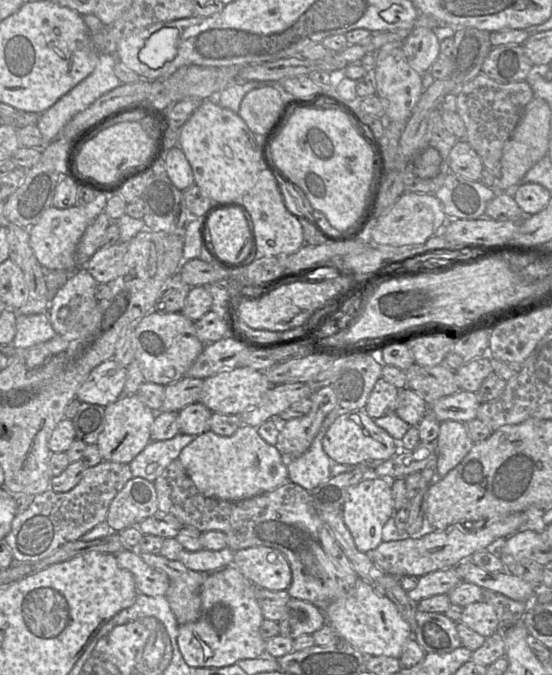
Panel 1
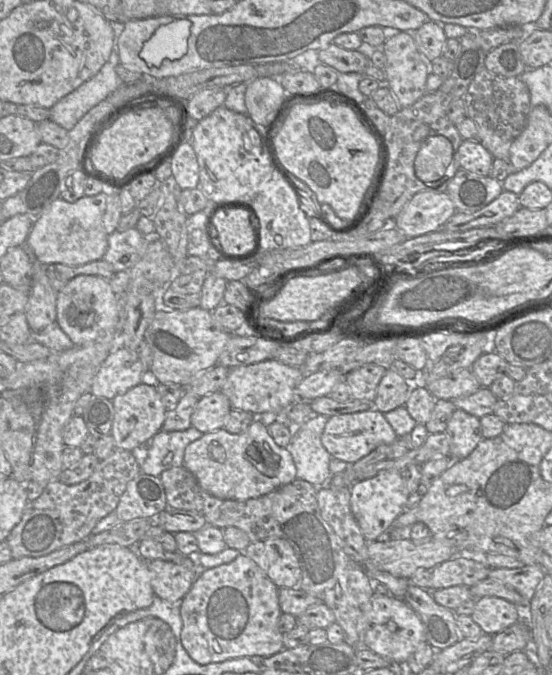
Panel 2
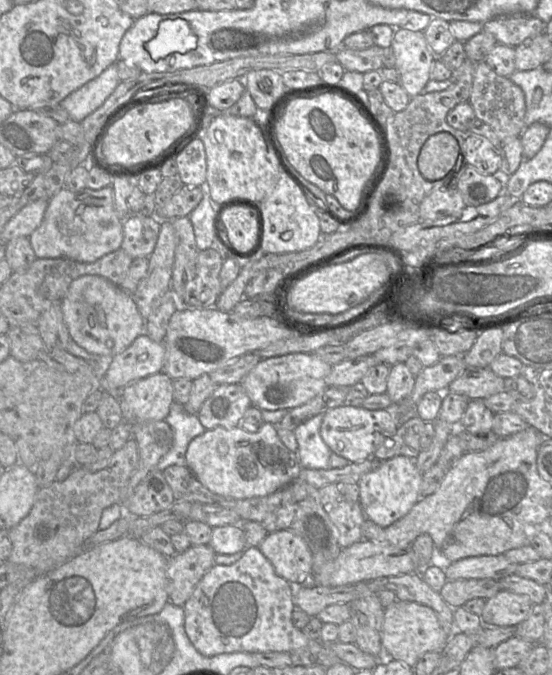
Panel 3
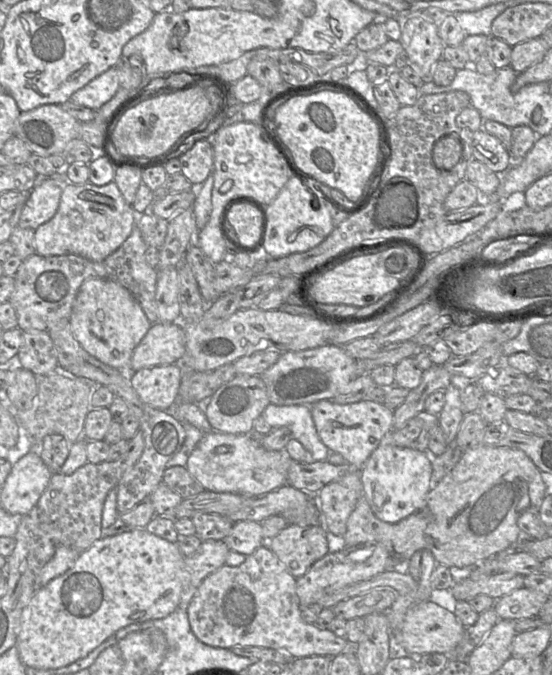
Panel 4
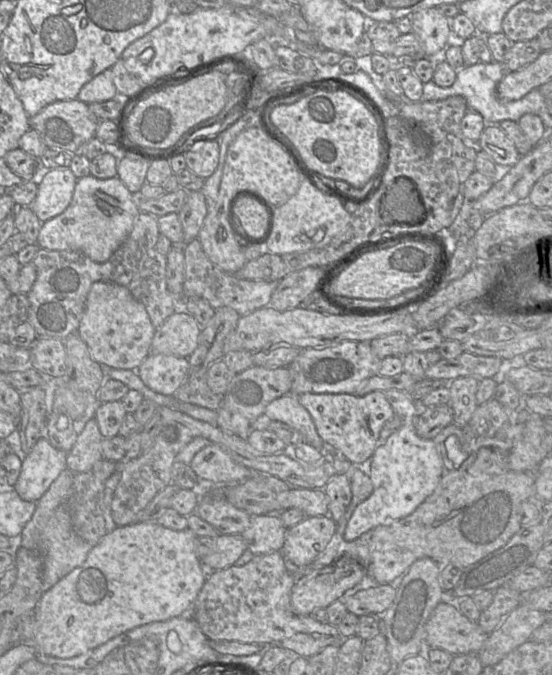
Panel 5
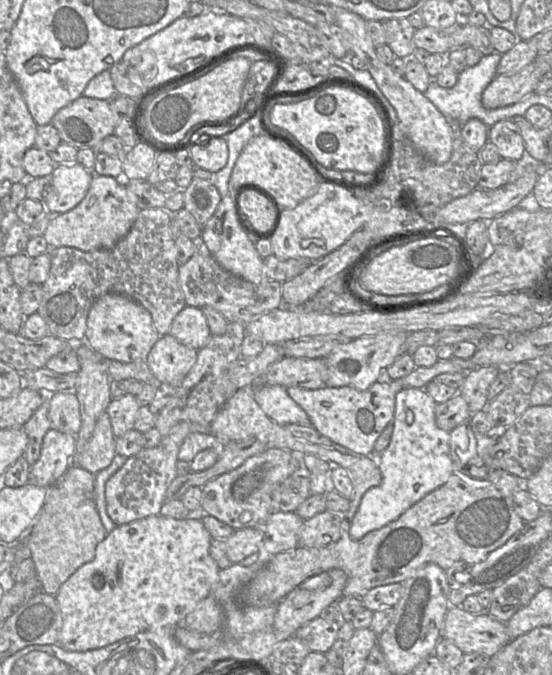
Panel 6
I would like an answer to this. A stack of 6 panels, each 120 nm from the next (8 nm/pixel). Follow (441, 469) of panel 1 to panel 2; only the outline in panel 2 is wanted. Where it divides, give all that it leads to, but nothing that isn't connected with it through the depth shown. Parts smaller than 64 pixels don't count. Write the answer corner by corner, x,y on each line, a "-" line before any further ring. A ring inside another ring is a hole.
456,409
445,431
450,440
450,455
452,461
468,457
483,440
480,418
462,409

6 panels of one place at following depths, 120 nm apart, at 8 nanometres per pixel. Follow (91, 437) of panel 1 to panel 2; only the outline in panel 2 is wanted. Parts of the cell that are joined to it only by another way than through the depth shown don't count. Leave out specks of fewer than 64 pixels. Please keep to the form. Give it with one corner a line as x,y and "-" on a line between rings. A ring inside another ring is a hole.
93,397
81,415
89,435
101,438
109,435
112,428
114,407
111,400

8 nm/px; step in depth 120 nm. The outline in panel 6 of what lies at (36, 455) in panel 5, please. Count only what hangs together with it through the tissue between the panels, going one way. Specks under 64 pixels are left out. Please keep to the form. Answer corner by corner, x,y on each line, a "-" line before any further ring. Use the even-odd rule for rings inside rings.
49,429
43,438
39,459
30,467
30,482
41,487
54,485
73,462
76,436

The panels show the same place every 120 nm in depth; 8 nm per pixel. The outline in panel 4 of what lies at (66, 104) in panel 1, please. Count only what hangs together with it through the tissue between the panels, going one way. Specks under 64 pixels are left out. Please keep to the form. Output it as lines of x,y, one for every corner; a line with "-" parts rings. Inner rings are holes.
112,67
73,93
69,101
96,111
113,98
119,87
116,68

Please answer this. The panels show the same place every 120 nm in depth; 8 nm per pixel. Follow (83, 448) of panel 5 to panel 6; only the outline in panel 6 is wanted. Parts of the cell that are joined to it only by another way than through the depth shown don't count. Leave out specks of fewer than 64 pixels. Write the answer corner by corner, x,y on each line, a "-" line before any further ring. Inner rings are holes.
104,412
98,418
92,437
75,458
74,465
96,475
107,468
116,455
116,437
113,434
109,415

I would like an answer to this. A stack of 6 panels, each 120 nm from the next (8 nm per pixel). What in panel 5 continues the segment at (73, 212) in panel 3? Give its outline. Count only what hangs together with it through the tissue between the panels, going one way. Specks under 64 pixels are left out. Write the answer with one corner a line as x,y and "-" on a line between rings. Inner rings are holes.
89,175
77,180
72,200
66,210
42,224
36,244
46,250
81,252
96,263
104,263
127,239
140,212
137,197
117,176
98,179

